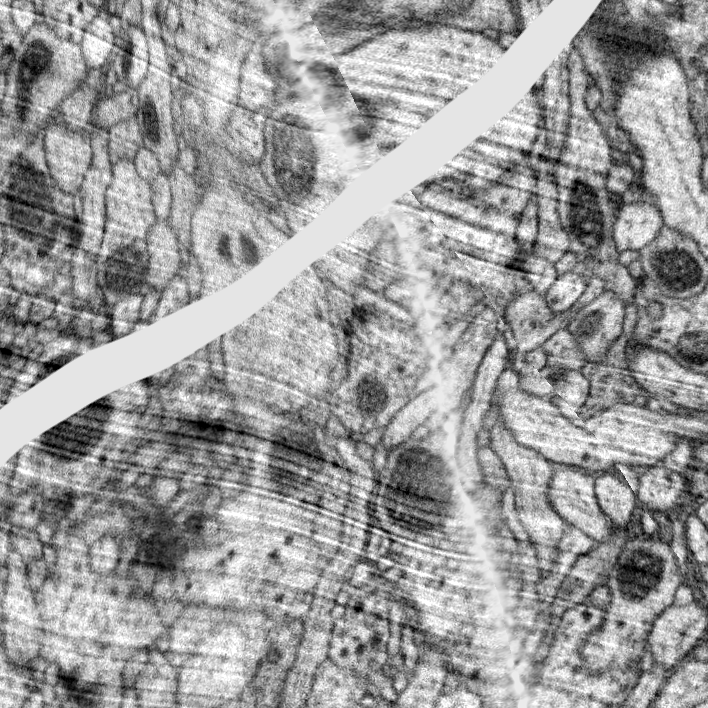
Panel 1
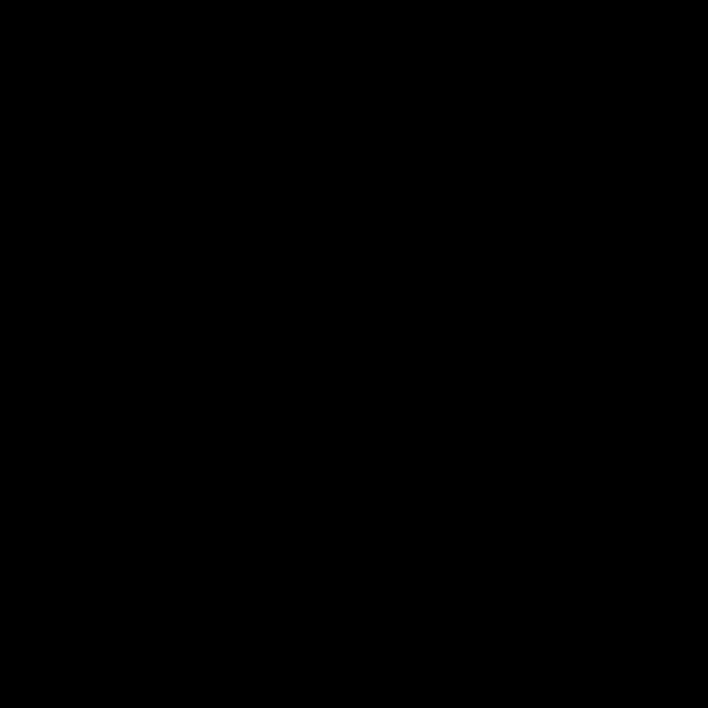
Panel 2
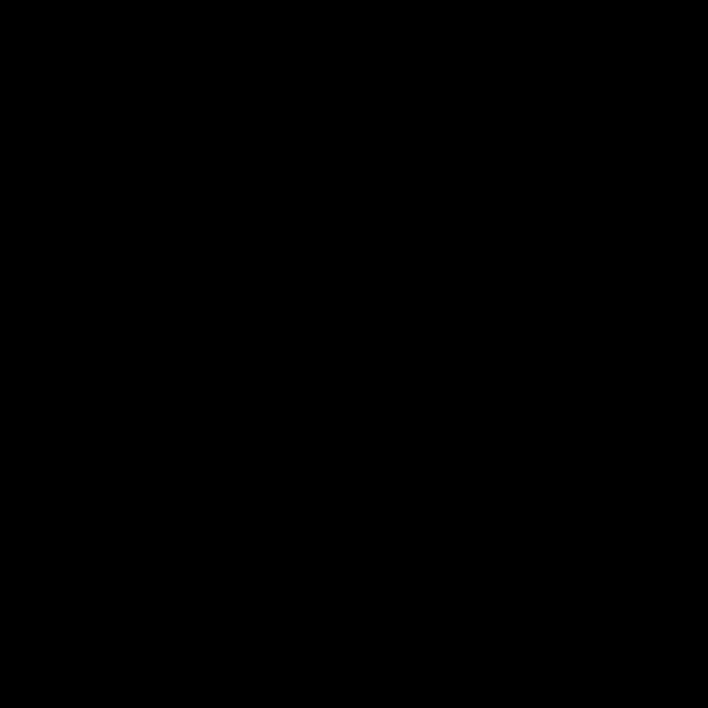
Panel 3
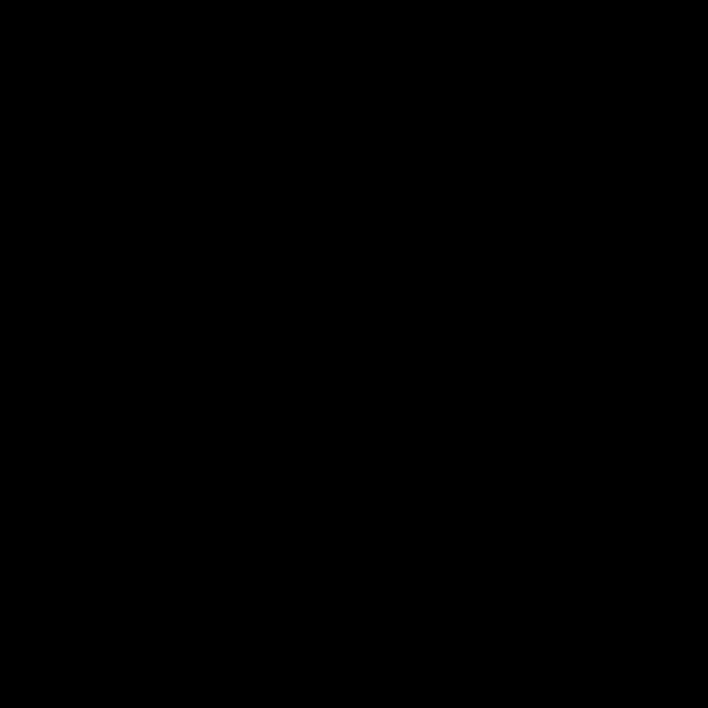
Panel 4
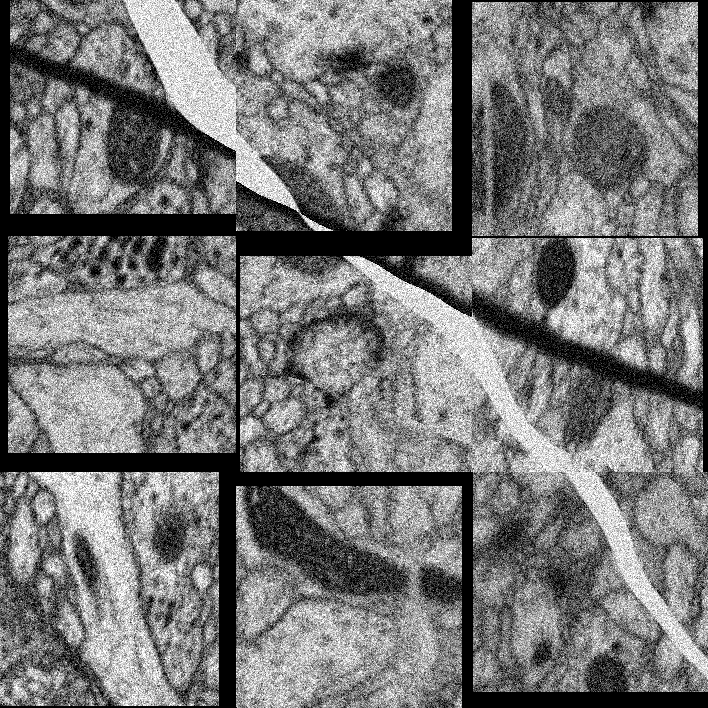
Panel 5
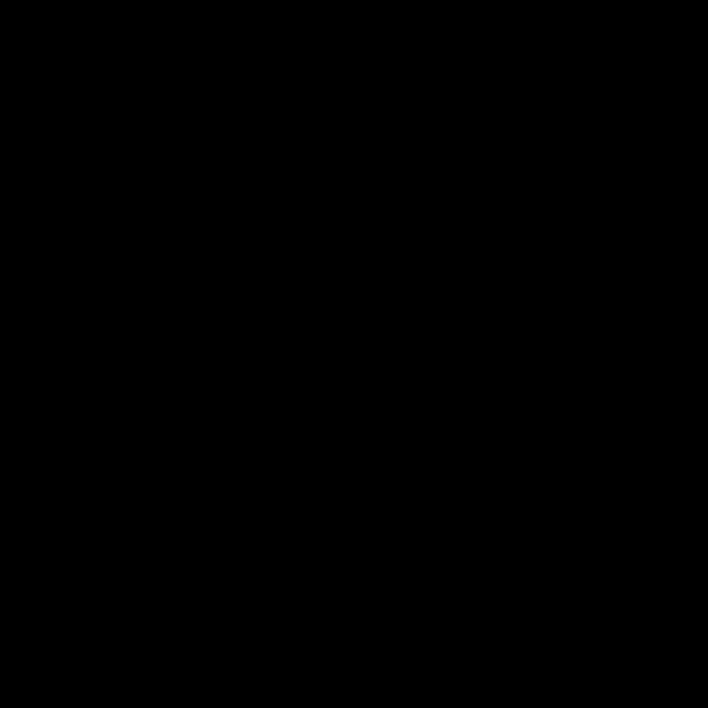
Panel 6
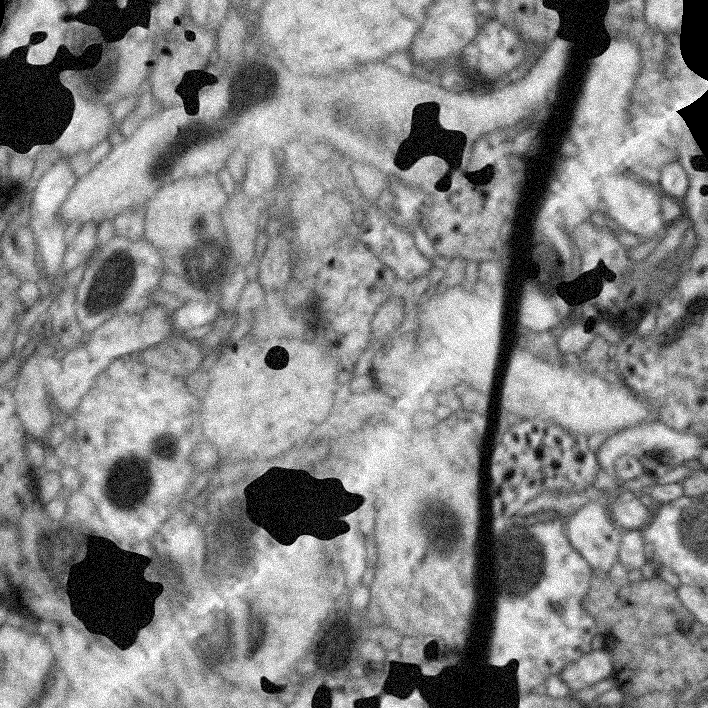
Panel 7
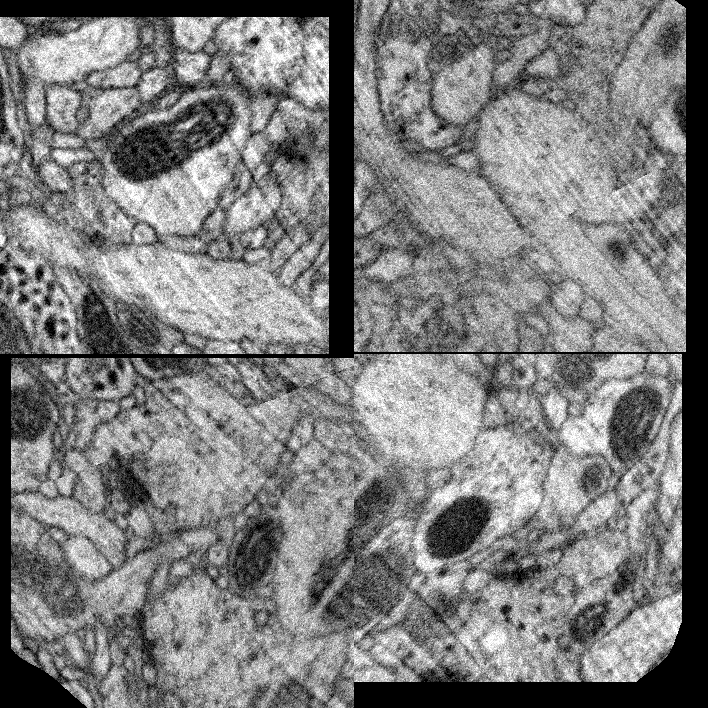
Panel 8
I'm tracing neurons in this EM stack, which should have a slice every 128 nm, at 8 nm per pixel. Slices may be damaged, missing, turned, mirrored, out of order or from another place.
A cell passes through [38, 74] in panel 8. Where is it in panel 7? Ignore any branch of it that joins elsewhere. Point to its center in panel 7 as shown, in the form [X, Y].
[629, 201]

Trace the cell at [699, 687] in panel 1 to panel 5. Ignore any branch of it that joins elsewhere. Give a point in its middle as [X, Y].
[64, 40]

